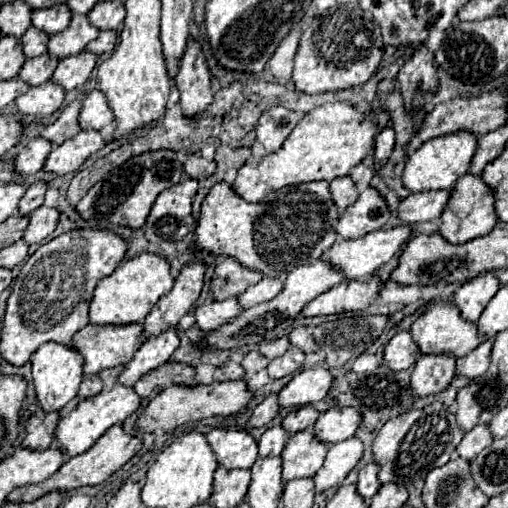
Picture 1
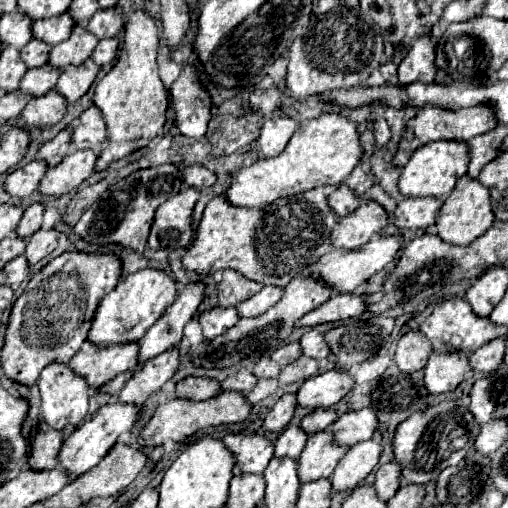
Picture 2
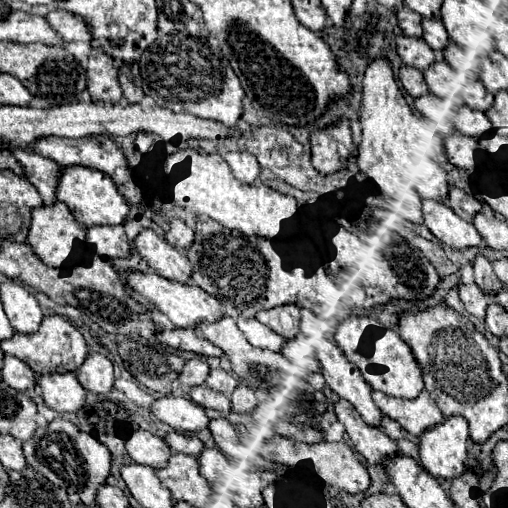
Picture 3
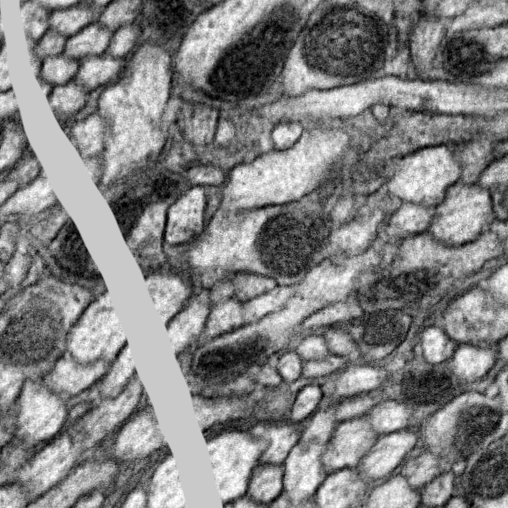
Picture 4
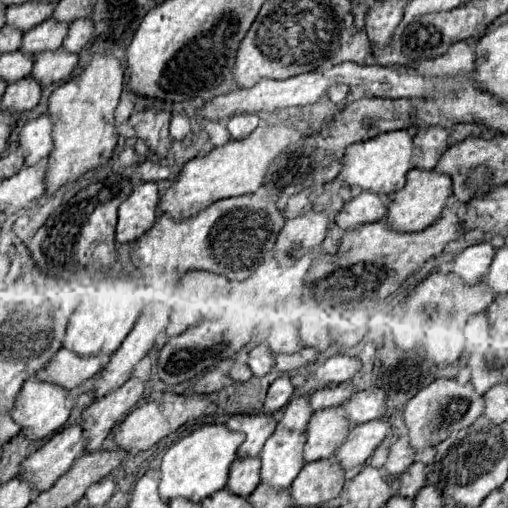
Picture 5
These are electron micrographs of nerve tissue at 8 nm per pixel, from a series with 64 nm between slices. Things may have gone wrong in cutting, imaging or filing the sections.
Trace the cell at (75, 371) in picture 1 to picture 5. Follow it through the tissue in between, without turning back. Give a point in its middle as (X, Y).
(41, 409)

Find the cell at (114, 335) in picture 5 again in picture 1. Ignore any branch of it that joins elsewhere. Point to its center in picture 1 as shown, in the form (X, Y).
(125, 298)

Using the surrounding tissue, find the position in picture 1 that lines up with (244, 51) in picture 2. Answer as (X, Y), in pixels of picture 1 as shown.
(246, 44)

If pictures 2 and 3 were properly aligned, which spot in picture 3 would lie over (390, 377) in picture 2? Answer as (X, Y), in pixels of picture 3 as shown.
(120, 401)

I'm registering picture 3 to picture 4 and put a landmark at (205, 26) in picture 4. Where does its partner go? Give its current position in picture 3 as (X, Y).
(328, 60)

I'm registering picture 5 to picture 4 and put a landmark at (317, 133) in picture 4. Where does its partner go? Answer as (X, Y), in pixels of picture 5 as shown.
(274, 123)

